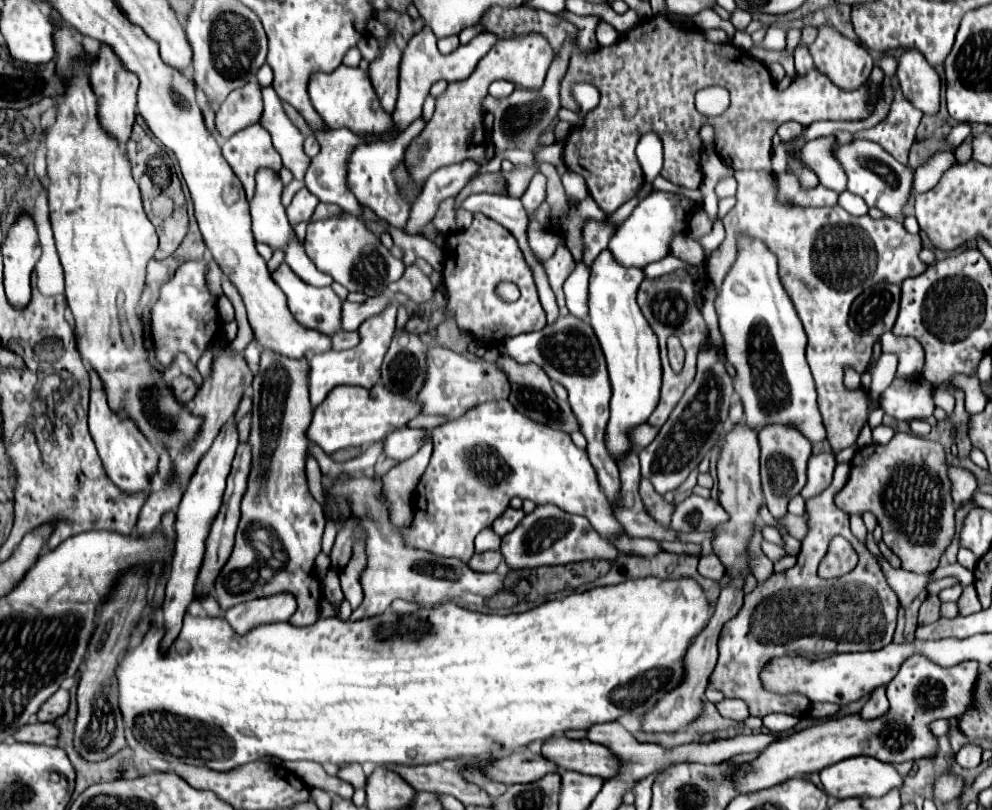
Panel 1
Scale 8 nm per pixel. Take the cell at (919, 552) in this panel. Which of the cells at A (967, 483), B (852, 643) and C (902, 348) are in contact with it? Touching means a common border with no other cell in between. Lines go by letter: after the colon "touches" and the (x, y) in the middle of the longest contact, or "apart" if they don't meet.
A: touches (950, 487)
B: touches (840, 490)
C: apart

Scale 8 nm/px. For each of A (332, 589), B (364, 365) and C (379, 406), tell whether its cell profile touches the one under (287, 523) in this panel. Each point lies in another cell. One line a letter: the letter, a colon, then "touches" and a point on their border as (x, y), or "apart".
A: touches (320, 588)
B: touches (308, 384)
C: touches (308, 426)

